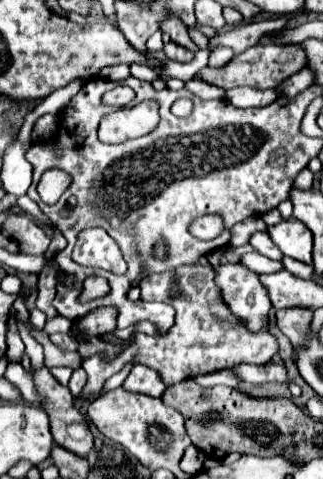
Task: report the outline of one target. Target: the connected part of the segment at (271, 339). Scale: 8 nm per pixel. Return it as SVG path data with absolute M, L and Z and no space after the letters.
M197 263L197 265L191 265L191 267L177 267L177 269L173 269L173 271L165 271L165 273L155 273L155 275L149 275L147 279L143 279L141 281L141 299L143 301L163 301L163 303L169 303L173 309L176 311L175 315L175 323L169 329L169 333L167 335L162 336L148 336L145 334L137 334L135 336L134 342L131 344L131 347L123 353L123 357L119 357L117 361L111 361L111 363L105 363L101 357L95 355L83 363L83 369L87 371L87 375L89 375L89 379L87 379L87 387L81 391L81 395L79 397L83 397L83 399L89 399L91 395L95 395L95 393L99 393L101 389L103 389L103 383L113 375L113 373L117 373L117 371L121 371L123 369L123 365L125 363L129 363L129 361L125 361L125 359L133 359L133 355L137 355L135 357L135 363L143 363L143 365L147 365L147 367L151 367L151 369L155 369L157 373L161 373L161 379L165 381L165 385L175 385L175 383L179 383L179 381L183 381L183 379L189 379L189 377L193 377L193 375L199 375L199 373L213 373L213 371L221 371L221 369L231 369L231 367L235 367L235 365L239 365L239 363L249 363L249 365L265 365L265 363L269 363L275 355L277 355L277 351L279 351L279 343L277 343L277 337L271 333L271 327L267 325L265 327L265 331L259 331L259 333L253 333L253 331L249 331L247 327L245 327L245 323L241 323L241 319L237 319L237 315L233 315L231 311L229 311L229 307L225 307L225 303L221 303L219 307L213 307L213 291L219 291L219 287L217 287L217 283L215 283L215 271L209 267L209 265L201 265L201 263Z

